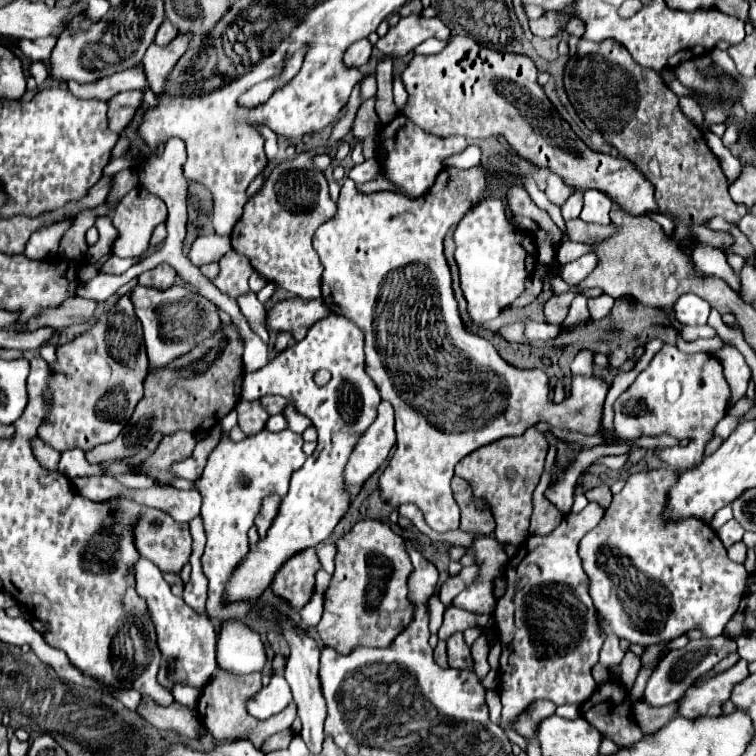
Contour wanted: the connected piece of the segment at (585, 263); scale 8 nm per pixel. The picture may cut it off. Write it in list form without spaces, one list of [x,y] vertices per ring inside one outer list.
[[[585,254],[579,260],[565,264],[561,277],[569,286],[577,286],[583,278],[587,278],[587,274],[591,274],[591,270],[595,270],[595,254]]]

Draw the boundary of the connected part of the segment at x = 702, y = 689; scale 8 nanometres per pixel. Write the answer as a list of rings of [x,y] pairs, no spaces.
[[[739,660],[733,668],[721,674],[697,680],[679,700],[677,714],[689,720],[695,720],[699,716],[721,716],[721,708],[729,700],[735,684],[747,678],[745,672],[749,676],[747,662]]]

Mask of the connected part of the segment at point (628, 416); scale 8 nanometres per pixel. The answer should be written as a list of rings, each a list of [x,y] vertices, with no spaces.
[[[663,346],[651,360],[651,364],[637,376],[629,390],[625,390],[613,404],[615,414],[615,432],[619,438],[639,438],[639,436],[657,436],[657,434],[671,434],[675,438],[689,438],[689,446],[675,446],[675,448],[661,448],[657,450],[659,458],[667,462],[675,470],[687,470],[697,466],[703,460],[703,448],[713,438],[711,432],[715,424],[725,416],[729,398],[729,386],[723,378],[723,368],[711,354],[683,354],[677,346]]]

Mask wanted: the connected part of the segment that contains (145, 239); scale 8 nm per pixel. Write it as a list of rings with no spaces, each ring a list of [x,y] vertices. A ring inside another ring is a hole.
[[[137,186],[125,198],[121,198],[121,202],[117,204],[117,208],[113,212],[113,226],[119,230],[119,238],[113,244],[113,252],[121,258],[141,256],[149,246],[149,238],[151,238],[155,226],[165,220],[167,220],[167,208],[165,208],[163,200],[157,198],[155,194],[151,194],[149,190],[145,190],[143,186]]]

